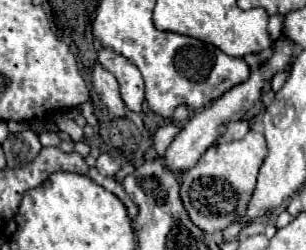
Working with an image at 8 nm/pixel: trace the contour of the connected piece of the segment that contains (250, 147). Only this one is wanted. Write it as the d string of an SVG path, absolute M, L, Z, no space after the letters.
M251 130L243 140L217 144L215 148L209 148L201 156L201 160L189 172L183 174L181 180L181 200L193 224L203 232L215 232L239 220L247 210L247 204L255 190L257 172L265 156L265 136L255 130Z

